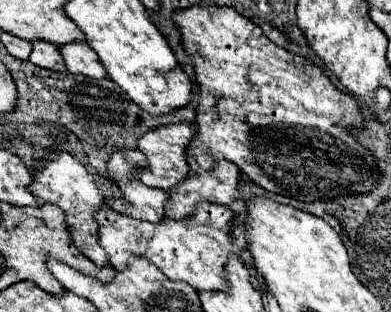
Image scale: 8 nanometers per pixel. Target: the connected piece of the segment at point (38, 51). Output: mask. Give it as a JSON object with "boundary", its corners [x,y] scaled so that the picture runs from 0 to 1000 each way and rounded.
{"boundary":[[[87,135],[82,141],[87,160],[77,173],[77,199],[97,218],[118,218],[118,224],[138,224],[138,231],[159,231],[169,237],[174,218],[164,205],[164,186],[153,179],[153,160],[123,135]]]}

